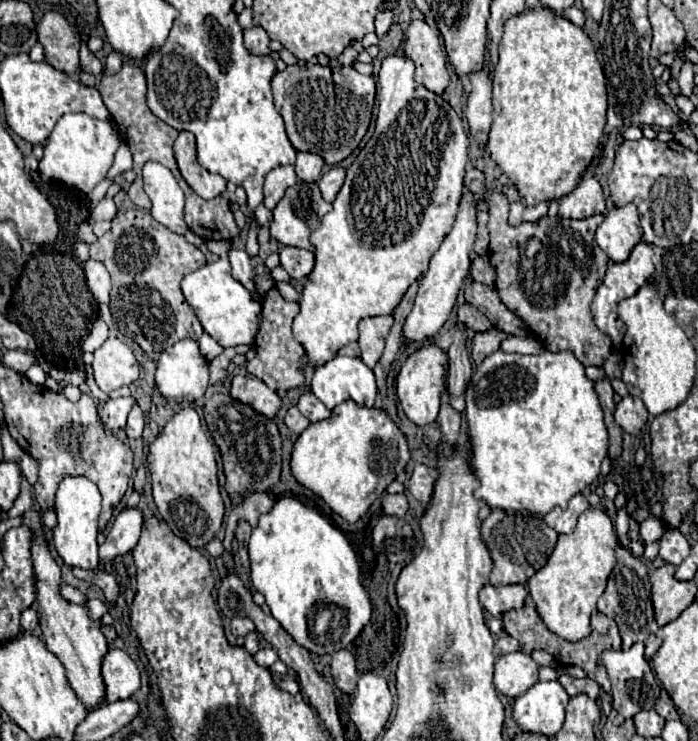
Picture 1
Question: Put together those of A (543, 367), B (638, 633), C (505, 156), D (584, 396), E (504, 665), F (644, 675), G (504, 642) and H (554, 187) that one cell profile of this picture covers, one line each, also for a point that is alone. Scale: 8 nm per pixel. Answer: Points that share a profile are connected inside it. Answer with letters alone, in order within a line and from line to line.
A D
B
C H
E
F
G

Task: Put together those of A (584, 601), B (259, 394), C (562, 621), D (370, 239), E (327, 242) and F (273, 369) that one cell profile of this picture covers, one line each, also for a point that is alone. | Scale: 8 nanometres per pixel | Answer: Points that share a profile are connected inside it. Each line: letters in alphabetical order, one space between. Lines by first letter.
A C
B
D E
F

